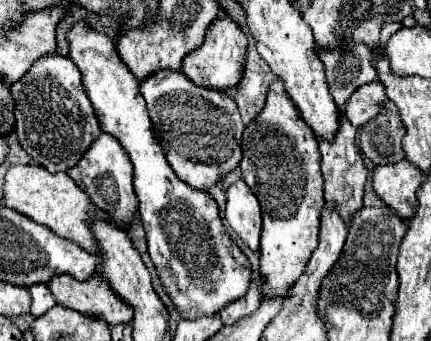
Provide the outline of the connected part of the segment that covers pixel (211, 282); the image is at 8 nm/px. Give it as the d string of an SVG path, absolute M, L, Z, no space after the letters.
M78 25L68 33L68 45L70 45L70 59L76 63L76 67L82 73L86 95L94 105L102 131L118 139L118 143L124 147L124 151L128 153L134 165L134 189L140 199L138 211L140 211L142 225L146 229L148 255L156 267L164 293L172 299L174 309L180 313L182 319L198 319L204 315L216 315L232 301L244 297L244 293L248 291L250 281L252 281L252 271L250 271L246 255L230 239L226 227L222 225L220 215L218 215L218 205L212 199L212 195L208 191L196 191L184 181L180 181L176 173L172 171L172 167L168 165L164 149L154 137L146 103L138 89L140 83L136 81L136 77L132 77L132 73L124 69L124 63L120 61L120 57L116 57L114 41L110 41L106 35L96 33L84 25Z

